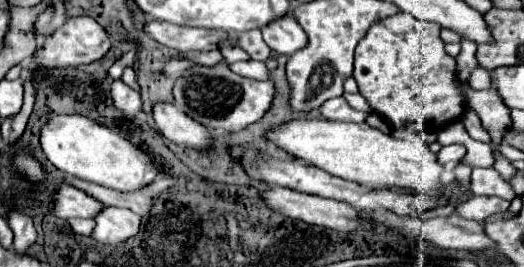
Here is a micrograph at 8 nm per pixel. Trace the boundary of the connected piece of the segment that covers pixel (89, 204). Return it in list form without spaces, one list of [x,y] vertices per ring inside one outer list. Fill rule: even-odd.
[[[60,185],[58,191],[52,195],[50,213],[58,219],[70,219],[70,217],[94,217],[104,205],[82,193],[80,189],[74,189],[72,185]]]

